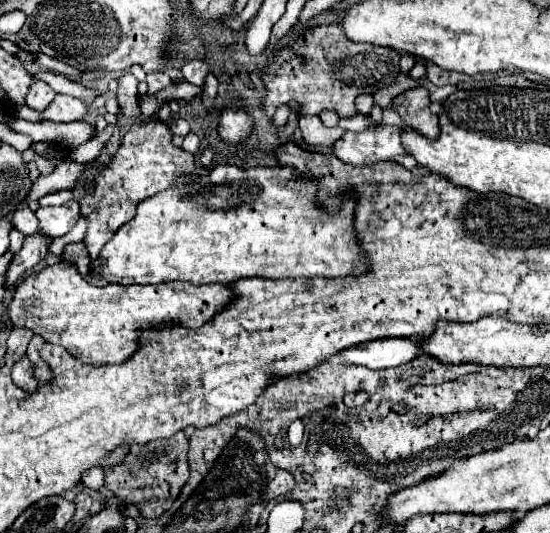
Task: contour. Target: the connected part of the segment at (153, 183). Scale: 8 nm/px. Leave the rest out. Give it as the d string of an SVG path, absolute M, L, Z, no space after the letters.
M161 120L133 122L125 132L109 168L101 170L95 178L95 194L79 198L81 212L89 218L85 244L91 258L97 256L97 252L121 224L133 218L135 204L141 200L141 196L151 196L169 188L181 174L207 174L207 168L197 168L191 152L183 150L181 146L173 146L171 130Z

